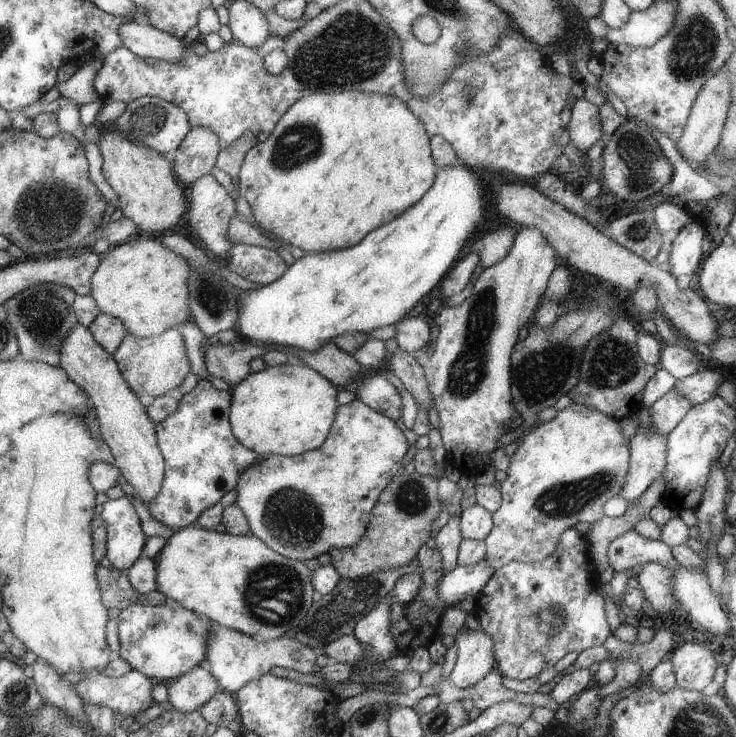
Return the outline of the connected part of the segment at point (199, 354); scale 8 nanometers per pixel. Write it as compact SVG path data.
M185 322L179 326L183 330L183 340L185 340L185 350L191 362L191 372L199 378L199 380L207 380L209 382L209 372L205 368L205 352L209 348L209 340L207 336L191 322Z

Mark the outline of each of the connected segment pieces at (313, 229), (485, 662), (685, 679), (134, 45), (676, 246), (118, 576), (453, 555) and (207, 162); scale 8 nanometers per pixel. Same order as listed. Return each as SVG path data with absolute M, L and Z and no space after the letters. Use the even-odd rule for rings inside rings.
M363 92L311 94L295 102L269 138L245 154L237 190L251 206L253 226L265 236L297 246L305 254L349 250L373 230L399 218L431 190L437 174L429 138L421 120L397 98Z
M461 628L455 636L457 646L457 660L449 674L451 684L459 690L467 690L477 686L495 666L495 648L489 634L471 632Z
M683 644L671 650L669 662L673 664L677 686L689 692L701 692L713 680L713 672L717 668L707 644Z
M123 24L119 26L119 34L123 40L123 48L143 60L163 60L169 64L177 64L187 50L181 38L147 24Z
M689 222L679 230L679 234L671 242L669 250L669 266L671 274L677 276L693 276L703 258L703 230L699 224Z
M99 568L97 570L99 588L103 590L103 606L105 608L117 608L125 610L133 604L145 604L145 606L161 606L165 604L163 594L157 590L153 594L139 594L127 578L127 572L117 572L115 568Z
M451 516L451 520L433 536L433 548L437 548L443 558L443 572L451 572L453 568L457 568L459 544L463 540L459 524L459 516Z
M191 128L173 156L175 178L179 178L179 182L183 182L187 188L193 186L199 178L209 176L219 152L219 136L215 136L213 130Z

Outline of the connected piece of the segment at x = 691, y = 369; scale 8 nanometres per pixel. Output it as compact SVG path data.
M673 342L663 344L663 350L661 350L659 358L661 358L659 368L673 374L677 380L689 378L689 376L697 374L699 368L701 368L701 360L695 358L691 354L691 350L683 348L683 346L675 346Z

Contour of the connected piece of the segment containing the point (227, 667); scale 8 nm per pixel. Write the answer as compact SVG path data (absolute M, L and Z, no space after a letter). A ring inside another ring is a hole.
M211 624L209 628L209 640L207 640L207 660L205 660L205 668L215 676L215 680L219 682L223 692L235 694L239 692L243 686L257 682L259 678L267 676L267 672L271 668L289 668L301 674L319 674L321 668L315 666L315 650L303 646L299 640L295 638L273 638L273 640L259 640L253 636L245 636L237 630L229 630L217 624Z

